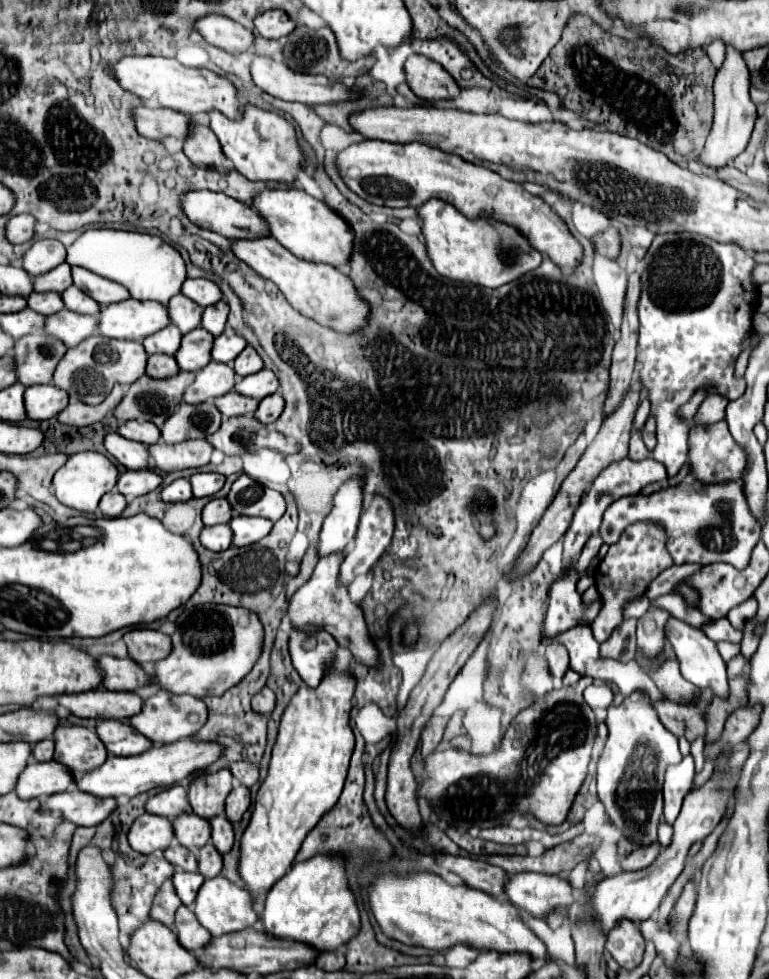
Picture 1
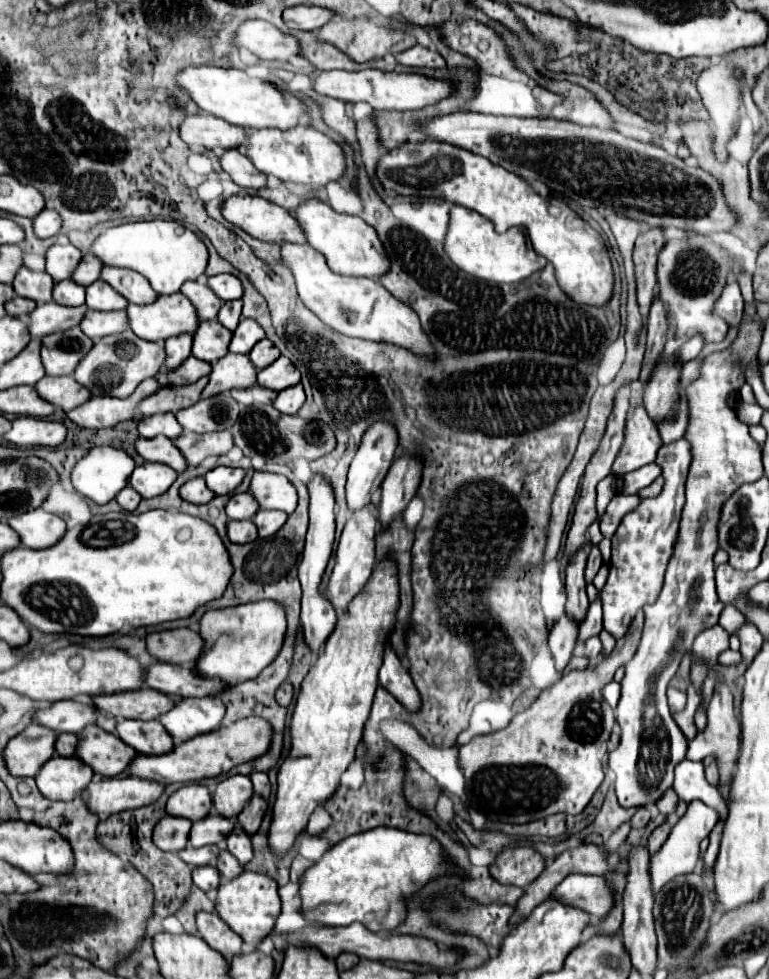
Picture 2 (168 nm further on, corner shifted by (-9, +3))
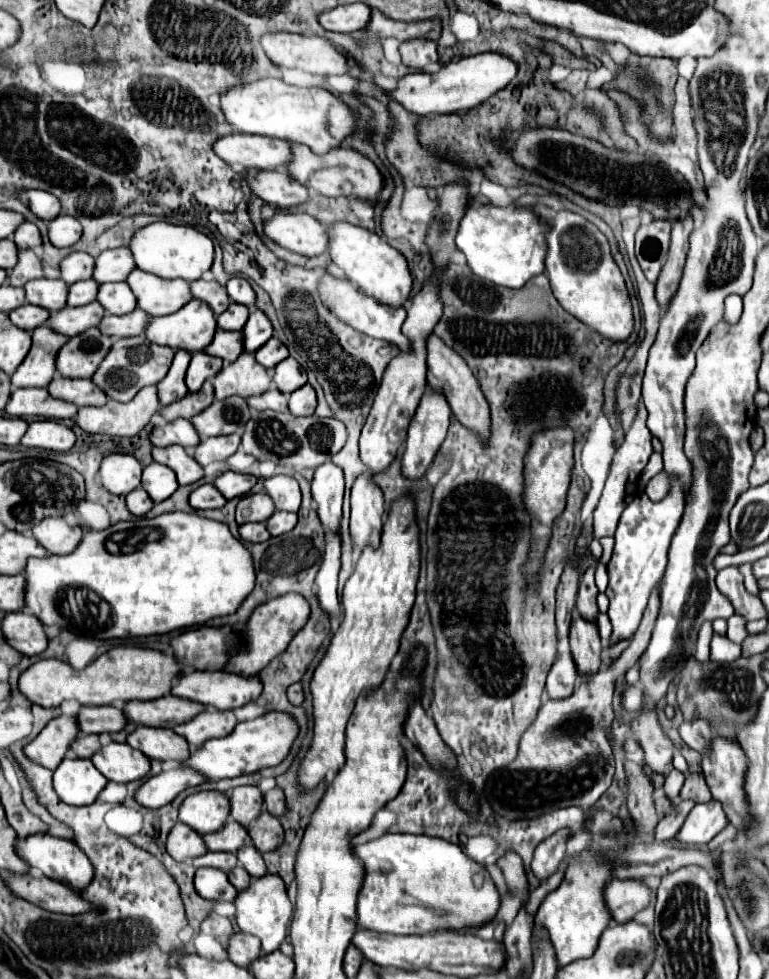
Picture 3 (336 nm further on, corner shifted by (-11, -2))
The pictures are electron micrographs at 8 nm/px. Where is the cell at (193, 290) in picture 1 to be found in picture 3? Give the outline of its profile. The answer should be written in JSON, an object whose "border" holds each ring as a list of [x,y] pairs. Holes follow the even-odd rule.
{"border":[[[231,278],[227,282],[227,292],[233,302],[245,304],[247,308],[255,306],[255,290],[251,288],[251,284],[245,278]]]}

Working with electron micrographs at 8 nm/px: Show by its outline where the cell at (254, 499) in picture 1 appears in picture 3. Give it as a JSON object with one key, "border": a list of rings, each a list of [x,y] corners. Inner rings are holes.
{"border":[[[273,476],[265,480],[265,492],[273,498],[277,510],[297,512],[301,506],[301,490],[293,476]]]}

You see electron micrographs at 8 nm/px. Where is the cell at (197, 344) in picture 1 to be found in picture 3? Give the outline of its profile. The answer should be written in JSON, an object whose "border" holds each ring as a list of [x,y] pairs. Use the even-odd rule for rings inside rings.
{"border":[[[217,330],[213,342],[205,348],[207,354],[219,356],[227,362],[233,362],[241,352],[243,352],[243,332],[227,332],[227,330]]]}

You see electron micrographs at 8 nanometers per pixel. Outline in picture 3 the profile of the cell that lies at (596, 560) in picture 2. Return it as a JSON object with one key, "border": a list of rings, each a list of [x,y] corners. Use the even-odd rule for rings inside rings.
{"border":[[[587,568],[587,572],[583,574],[581,582],[579,582],[579,592],[577,592],[577,612],[583,620],[587,622],[597,622],[597,614],[599,614],[599,608],[597,608],[597,586],[595,586],[595,580],[593,580],[593,572],[595,568]]]}

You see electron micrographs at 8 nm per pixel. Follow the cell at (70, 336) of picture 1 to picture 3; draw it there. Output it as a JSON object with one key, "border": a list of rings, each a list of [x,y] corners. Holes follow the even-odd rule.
{"border":[[[135,308],[131,314],[123,314],[123,316],[105,314],[105,318],[99,324],[99,330],[107,332],[113,338],[139,336],[143,334],[143,328],[147,328],[147,320],[151,320],[151,316],[141,308]]]}

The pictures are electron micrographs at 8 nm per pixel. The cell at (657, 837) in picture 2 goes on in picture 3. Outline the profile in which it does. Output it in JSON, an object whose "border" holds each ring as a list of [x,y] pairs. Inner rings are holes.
{"border":[[[693,800],[677,802],[677,804],[659,820],[659,824],[657,824],[657,828],[655,828],[655,840],[657,840],[657,842],[667,842],[667,840],[675,838],[693,806],[695,806]]]}

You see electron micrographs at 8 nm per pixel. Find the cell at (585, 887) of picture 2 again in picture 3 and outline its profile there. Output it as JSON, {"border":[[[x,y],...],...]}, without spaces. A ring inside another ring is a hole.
{"border":[[[609,880],[605,886],[605,902],[613,914],[613,920],[623,924],[633,920],[633,916],[647,906],[655,896],[653,888],[647,886],[645,880]]]}

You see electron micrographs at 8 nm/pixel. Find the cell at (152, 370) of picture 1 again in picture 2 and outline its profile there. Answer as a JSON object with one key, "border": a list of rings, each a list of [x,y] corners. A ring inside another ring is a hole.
{"border":[[[189,357],[185,359],[177,369],[173,371],[165,371],[165,373],[157,373],[157,381],[159,385],[189,385],[189,383],[195,383],[199,377],[203,375],[209,375],[211,373],[211,365],[205,363],[205,361],[199,361],[195,357]]]}

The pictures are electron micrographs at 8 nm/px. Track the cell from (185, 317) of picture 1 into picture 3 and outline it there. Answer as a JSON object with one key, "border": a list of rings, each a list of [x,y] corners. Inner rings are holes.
{"border":[[[203,278],[195,280],[191,282],[191,292],[193,292],[193,298],[207,302],[215,312],[215,316],[219,316],[229,306],[227,290],[215,280],[203,280]]]}

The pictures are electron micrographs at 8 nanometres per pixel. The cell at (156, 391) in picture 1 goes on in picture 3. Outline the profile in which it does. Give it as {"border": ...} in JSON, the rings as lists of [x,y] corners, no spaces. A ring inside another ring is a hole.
{"border":[[[207,380],[199,392],[195,392],[195,394],[189,392],[183,400],[173,402],[173,404],[169,404],[169,406],[165,406],[165,408],[159,408],[159,412],[161,412],[161,416],[163,416],[167,422],[177,420],[177,418],[187,418],[187,420],[191,420],[195,414],[199,414],[199,412],[203,412],[207,406],[211,406],[213,400],[215,400],[215,396],[213,396],[213,384],[211,384],[211,380]]]}

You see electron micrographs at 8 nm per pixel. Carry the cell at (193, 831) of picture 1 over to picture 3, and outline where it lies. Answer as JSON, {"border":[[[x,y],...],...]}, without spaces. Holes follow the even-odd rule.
{"border":[[[231,818],[227,820],[227,824],[221,830],[217,830],[213,834],[207,834],[203,838],[205,838],[207,848],[211,852],[233,852],[233,854],[239,848],[243,848],[243,844],[251,842],[247,830],[241,824],[237,824],[235,820],[231,820]]]}

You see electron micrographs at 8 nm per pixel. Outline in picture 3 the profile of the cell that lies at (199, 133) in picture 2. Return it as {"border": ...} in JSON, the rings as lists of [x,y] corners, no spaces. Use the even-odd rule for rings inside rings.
{"border":[[[229,134],[213,144],[213,150],[225,162],[237,162],[247,170],[271,170],[283,168],[291,160],[291,144],[287,140]]]}

